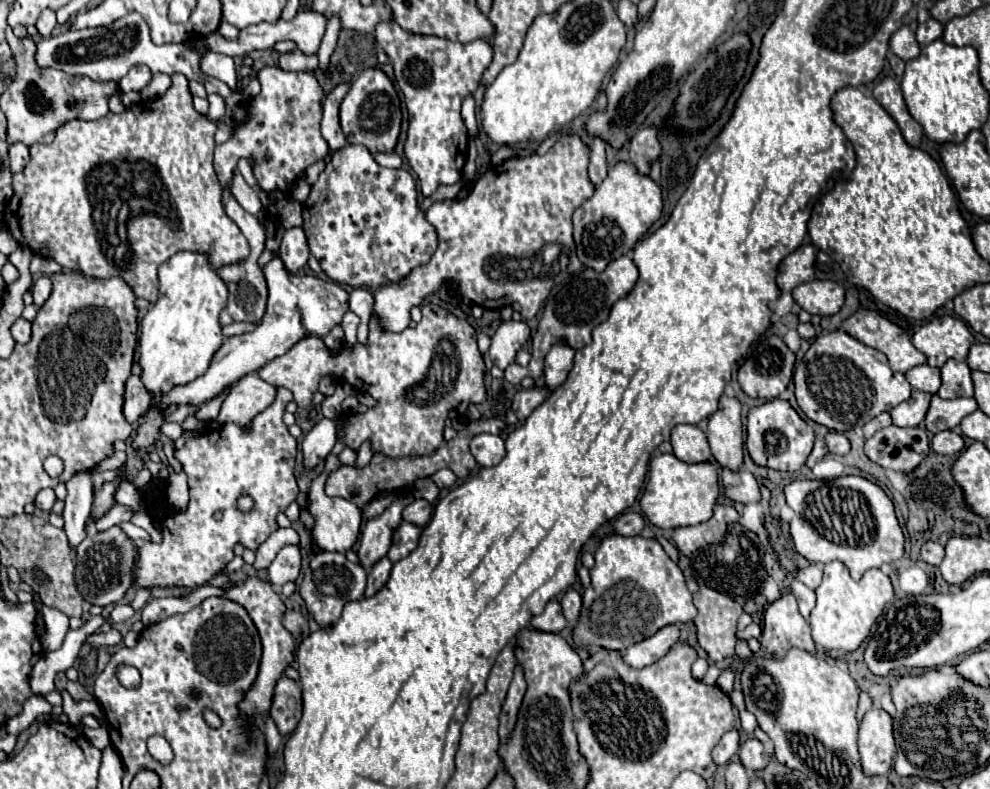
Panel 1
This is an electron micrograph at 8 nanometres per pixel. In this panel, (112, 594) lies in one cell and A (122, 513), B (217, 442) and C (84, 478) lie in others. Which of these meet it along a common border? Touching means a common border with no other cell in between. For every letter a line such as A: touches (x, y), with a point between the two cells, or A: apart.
A: touches (107, 529)
B: touches (134, 567)
C: touches (83, 539)

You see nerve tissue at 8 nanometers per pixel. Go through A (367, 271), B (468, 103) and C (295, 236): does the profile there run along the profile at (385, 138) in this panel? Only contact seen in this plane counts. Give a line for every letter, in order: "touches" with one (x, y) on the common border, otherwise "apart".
A: touches (363, 146)
B: apart
C: apart

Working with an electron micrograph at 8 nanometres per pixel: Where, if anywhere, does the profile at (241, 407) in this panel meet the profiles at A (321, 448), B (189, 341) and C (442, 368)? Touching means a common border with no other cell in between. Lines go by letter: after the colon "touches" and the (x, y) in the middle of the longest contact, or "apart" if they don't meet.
A: apart
B: apart
C: touches (266, 380)

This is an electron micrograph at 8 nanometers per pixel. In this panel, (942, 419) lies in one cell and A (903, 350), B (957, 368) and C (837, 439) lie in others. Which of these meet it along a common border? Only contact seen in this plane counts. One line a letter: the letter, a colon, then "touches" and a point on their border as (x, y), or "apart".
A: apart
B: touches (953, 398)
C: apart

